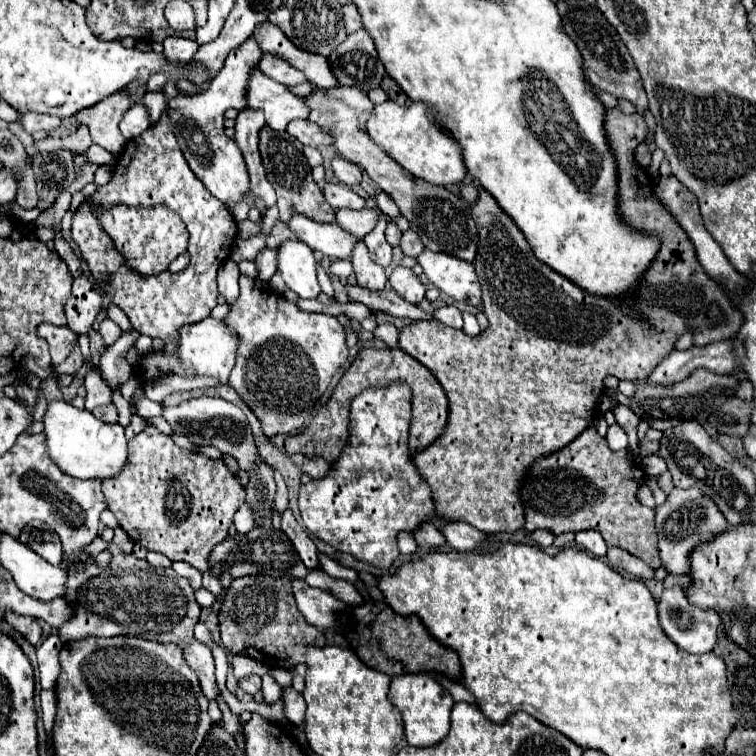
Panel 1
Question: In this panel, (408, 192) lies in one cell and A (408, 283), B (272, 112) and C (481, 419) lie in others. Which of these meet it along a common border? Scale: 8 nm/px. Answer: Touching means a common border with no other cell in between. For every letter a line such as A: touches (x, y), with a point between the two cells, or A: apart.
A: apart
B: touches (306, 106)
C: touches (477, 232)

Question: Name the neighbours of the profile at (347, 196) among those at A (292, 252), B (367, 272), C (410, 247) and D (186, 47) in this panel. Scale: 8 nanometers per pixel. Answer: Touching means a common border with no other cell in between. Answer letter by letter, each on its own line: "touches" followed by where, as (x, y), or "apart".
A: apart
B: apart
C: apart
D: apart

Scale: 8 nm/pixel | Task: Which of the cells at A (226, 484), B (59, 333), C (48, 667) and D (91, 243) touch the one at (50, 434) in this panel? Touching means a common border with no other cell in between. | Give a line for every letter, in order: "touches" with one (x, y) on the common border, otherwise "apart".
A: touches (122, 467)
B: apart
C: apart
D: apart

